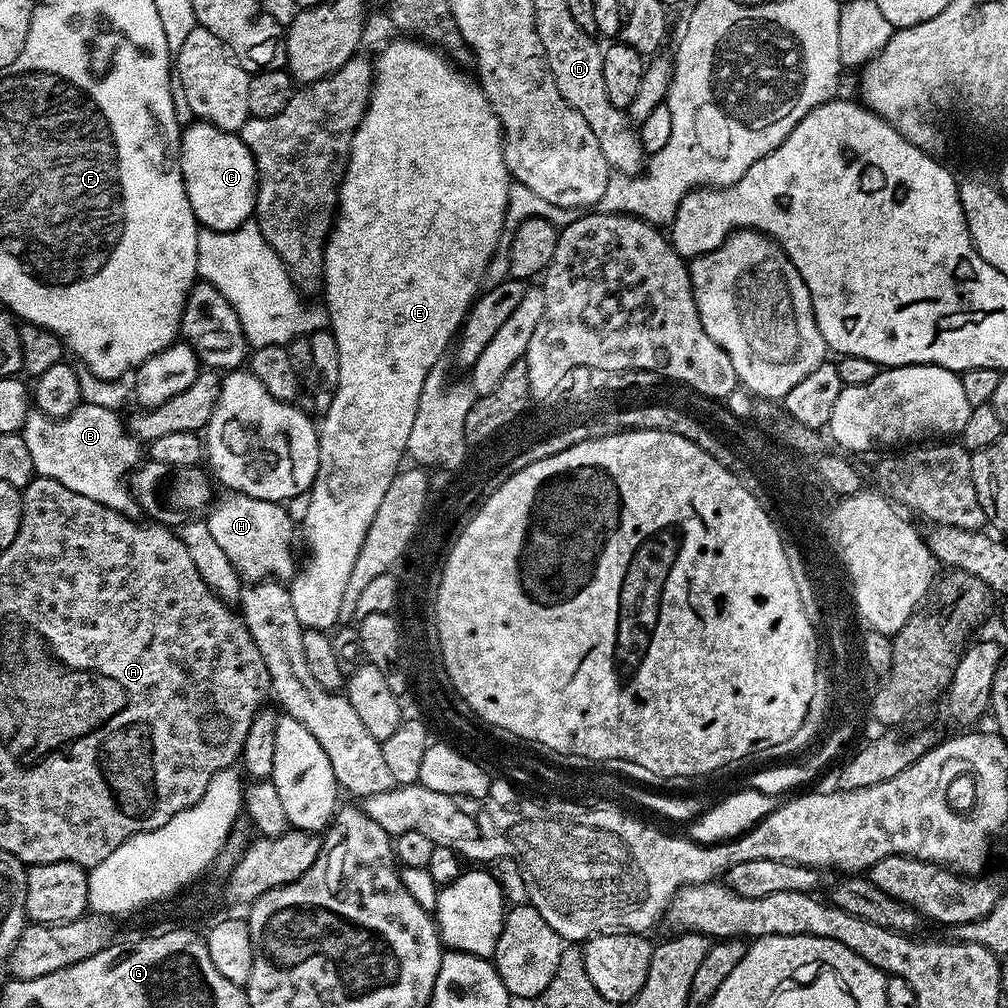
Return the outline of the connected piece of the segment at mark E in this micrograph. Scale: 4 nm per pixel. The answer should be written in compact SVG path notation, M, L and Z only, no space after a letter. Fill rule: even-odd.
M416 38L396 39L400 40L390 41L374 56L372 96L368 100L368 108L360 120L360 125L356 127L356 133L352 135L352 150L348 153L348 165L344 167L344 179L340 182L332 231L324 244L322 297L324 296L323 303L330 317L330 330L338 342L338 386L330 406L322 413L321 420L324 421L319 421L318 424L318 474L307 493L308 509L304 512L304 540L308 543L308 557L305 558L304 564L302 560L302 567L287 585L290 602L294 602L294 614L298 614L300 627L313 628L319 632L328 632L337 627L336 619L341 607L342 593L362 550L363 542L366 541L370 522L373 521L390 482L394 481L396 473L402 468L400 459L405 459L408 450L410 430L414 426L414 414L418 410L426 374L443 361L440 359L443 358L448 343L450 348L457 339L464 320L468 317L468 310L485 283L488 263L497 255L499 248L496 247L500 244L500 235L503 232L505 235L506 232L504 219L508 213L510 177L504 161L504 132L500 129L498 114L494 114L479 83L473 77L471 80L464 70L457 67L443 52Z

